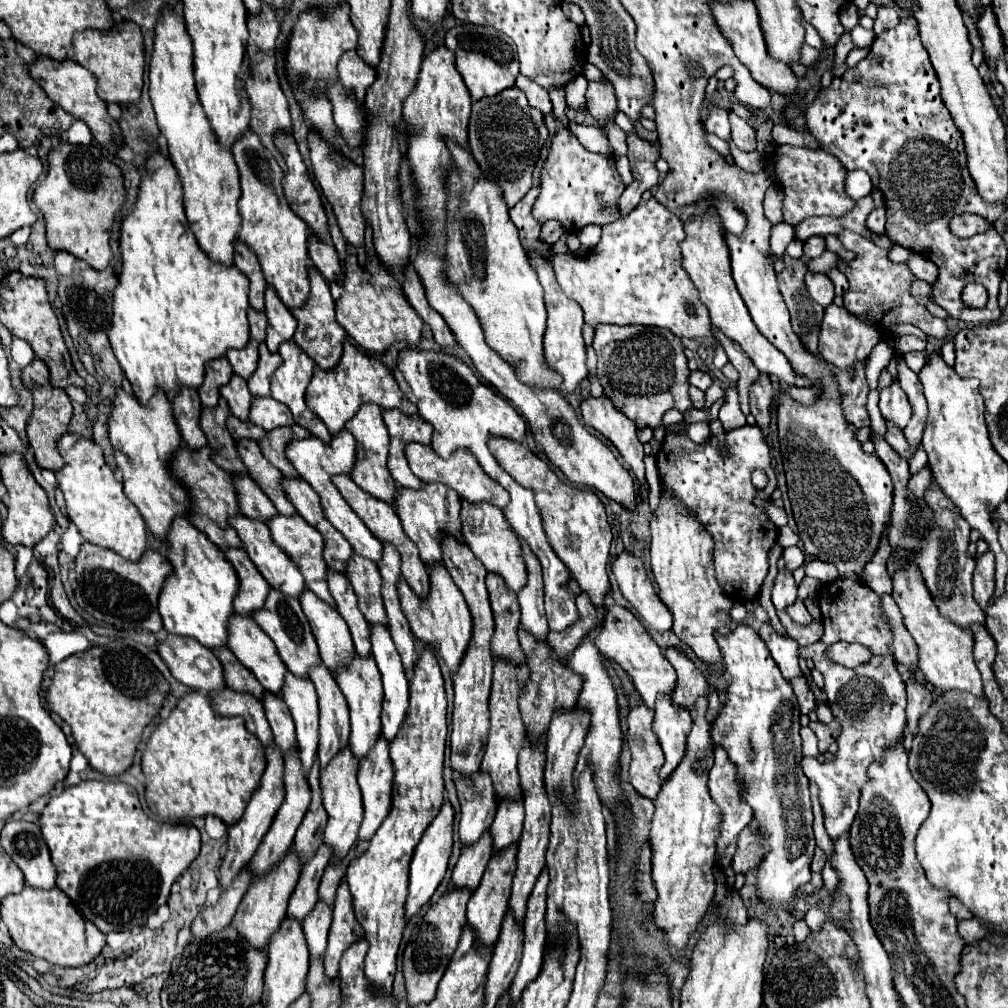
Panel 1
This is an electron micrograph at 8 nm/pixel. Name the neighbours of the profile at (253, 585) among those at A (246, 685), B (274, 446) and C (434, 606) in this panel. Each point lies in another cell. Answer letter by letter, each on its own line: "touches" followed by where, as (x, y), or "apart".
A: apart
B: apart
C: apart

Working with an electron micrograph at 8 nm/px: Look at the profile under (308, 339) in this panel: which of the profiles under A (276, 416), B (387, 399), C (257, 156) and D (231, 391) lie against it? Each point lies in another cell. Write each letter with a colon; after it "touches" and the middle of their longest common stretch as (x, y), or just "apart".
A: apart
B: touches (338, 360)
C: touches (309, 289)
D: apart

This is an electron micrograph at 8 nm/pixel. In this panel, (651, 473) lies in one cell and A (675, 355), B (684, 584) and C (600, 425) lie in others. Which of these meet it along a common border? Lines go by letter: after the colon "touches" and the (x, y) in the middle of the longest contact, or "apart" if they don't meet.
A: apart
B: touches (658, 501)
C: touches (644, 468)

